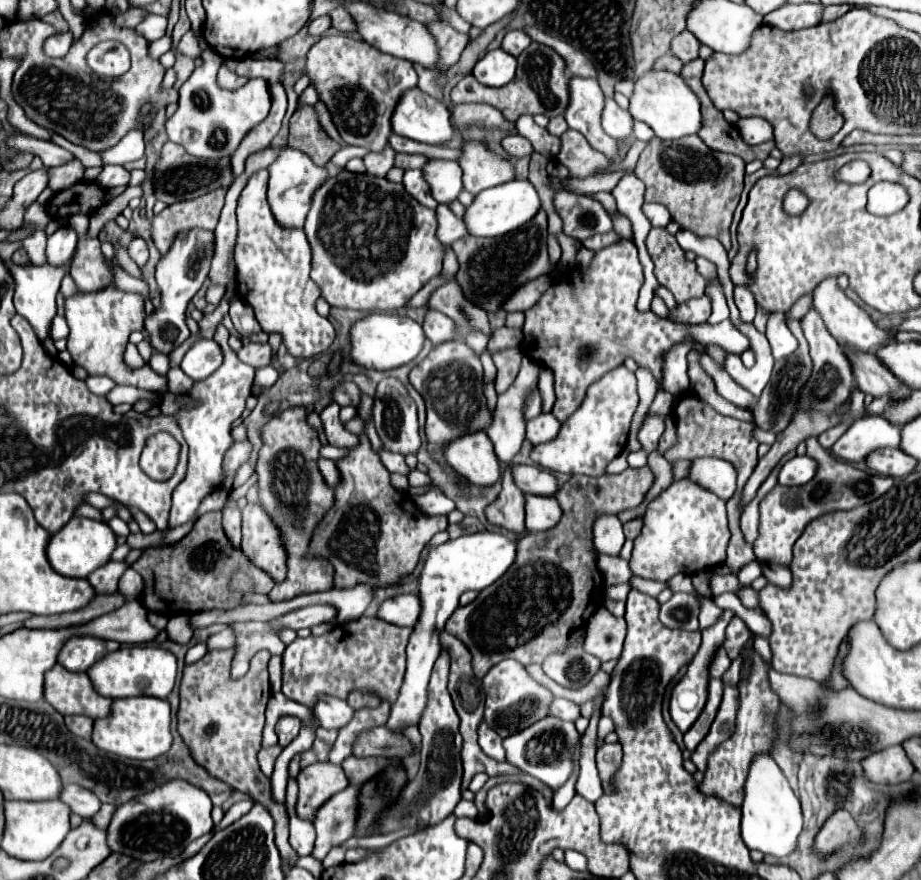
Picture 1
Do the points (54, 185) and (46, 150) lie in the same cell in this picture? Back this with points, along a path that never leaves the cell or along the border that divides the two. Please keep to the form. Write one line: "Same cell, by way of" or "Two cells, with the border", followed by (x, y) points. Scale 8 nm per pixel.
Two cells, with the border (49, 169), (59, 167), (59, 165), (65, 165), (65, 163), (70, 163), (71, 161), (74, 161), (76, 158)

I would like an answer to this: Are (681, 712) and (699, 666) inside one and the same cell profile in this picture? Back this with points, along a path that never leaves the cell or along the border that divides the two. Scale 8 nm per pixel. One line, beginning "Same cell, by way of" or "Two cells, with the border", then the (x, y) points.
Same cell, by way of (679, 713), (674, 702), (676, 693), (690, 685)

